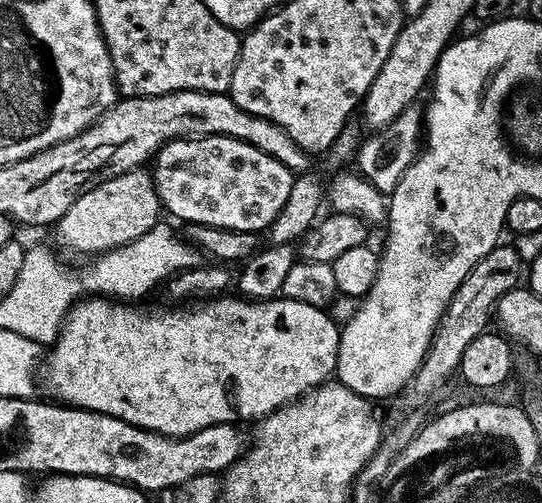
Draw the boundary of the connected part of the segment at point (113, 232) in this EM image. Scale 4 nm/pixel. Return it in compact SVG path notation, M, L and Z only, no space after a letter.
M134 169L105 180L80 198L58 220L55 230L59 242L74 252L101 255L131 244L159 223L162 207L153 177L145 169Z

